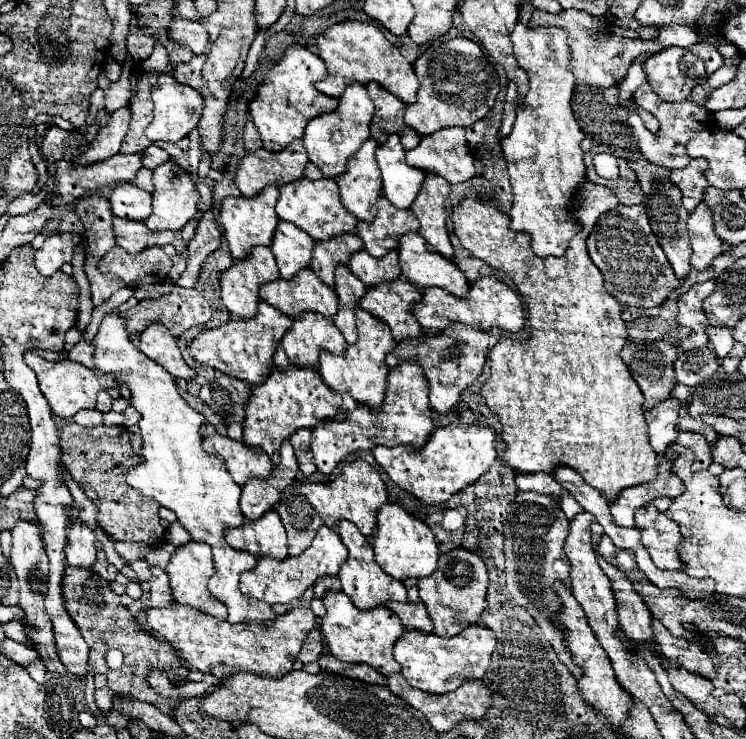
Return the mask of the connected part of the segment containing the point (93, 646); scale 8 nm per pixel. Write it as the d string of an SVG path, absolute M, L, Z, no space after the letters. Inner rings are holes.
M66 566L64 596L66 596L66 610L70 612L72 620L78 624L78 630L82 632L84 640L90 646L88 672L90 674L106 674L108 686L116 696L130 696L134 700L148 702L152 706L158 706L158 710L162 714L174 718L174 710L178 708L180 702L184 702L184 698L162 698L148 684L148 672L150 670L166 672L170 682L174 682L176 686L184 686L188 682L186 678L188 678L190 670L184 666L178 652L174 652L172 644L144 632L138 626L136 618L128 612L128 608L122 606L120 596L110 588L110 584L106 580L102 580L102 576L90 572L90 570ZM110 648L118 648L124 654L124 664L120 670L112 670L106 664L106 652Z

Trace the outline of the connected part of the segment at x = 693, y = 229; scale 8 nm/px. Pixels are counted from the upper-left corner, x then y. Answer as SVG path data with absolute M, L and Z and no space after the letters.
M698 204L698 208L688 218L688 234L692 242L690 264L696 270L706 270L716 256L726 250L726 244L714 232L714 222L708 204Z

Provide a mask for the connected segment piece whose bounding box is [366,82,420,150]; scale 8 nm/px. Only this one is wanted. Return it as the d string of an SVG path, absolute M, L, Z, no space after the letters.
M368 82L366 88L368 88L370 98L376 106L376 112L374 112L374 118L372 118L372 124L370 124L372 138L384 140L386 134L394 132L394 134L400 136L402 146L406 150L418 146L418 142L420 142L418 132L404 124L404 102L398 96L394 96L392 92L388 92L386 88L382 88L380 84Z

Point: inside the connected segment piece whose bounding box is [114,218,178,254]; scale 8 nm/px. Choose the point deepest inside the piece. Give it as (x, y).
(133, 236)

